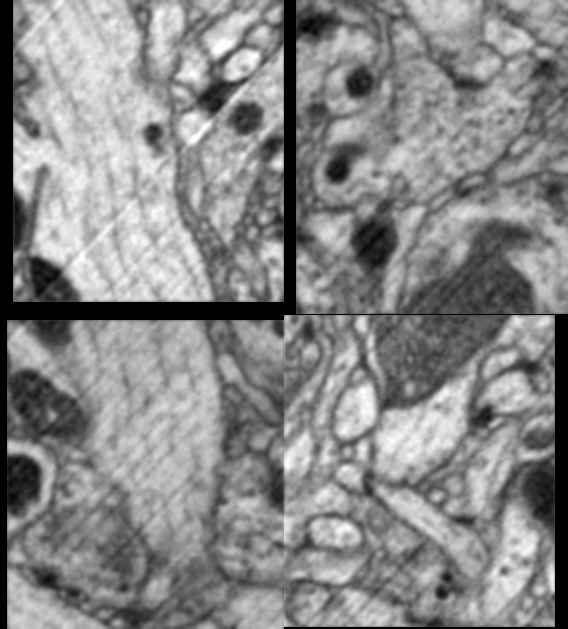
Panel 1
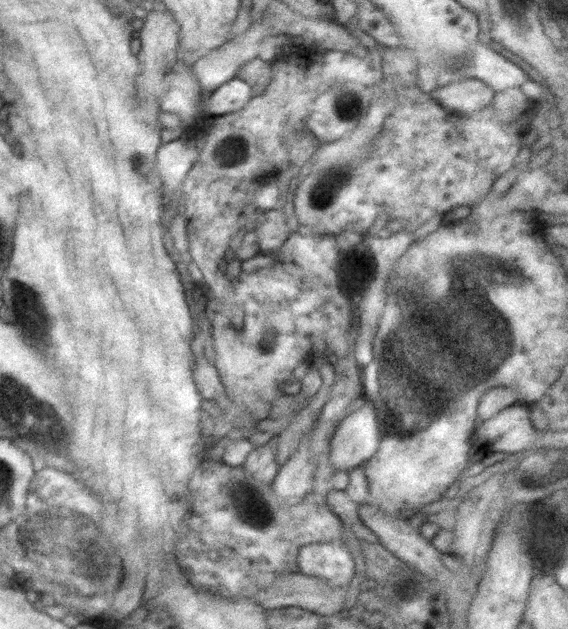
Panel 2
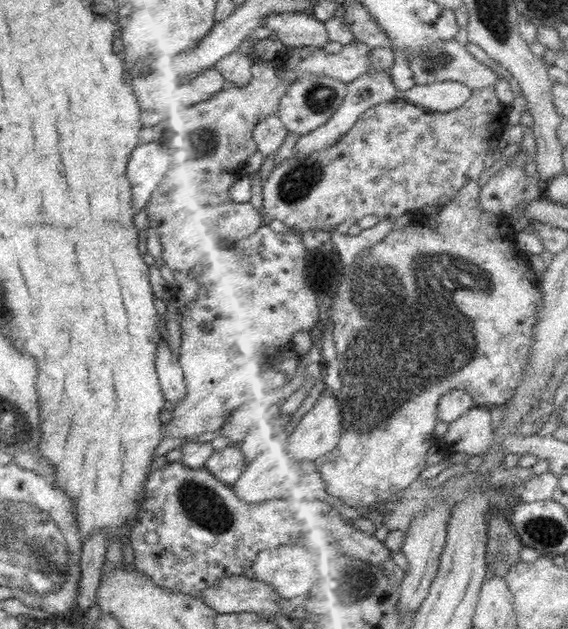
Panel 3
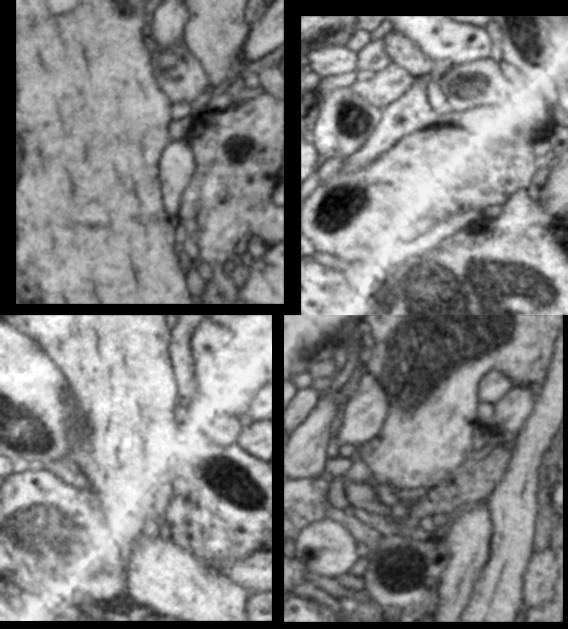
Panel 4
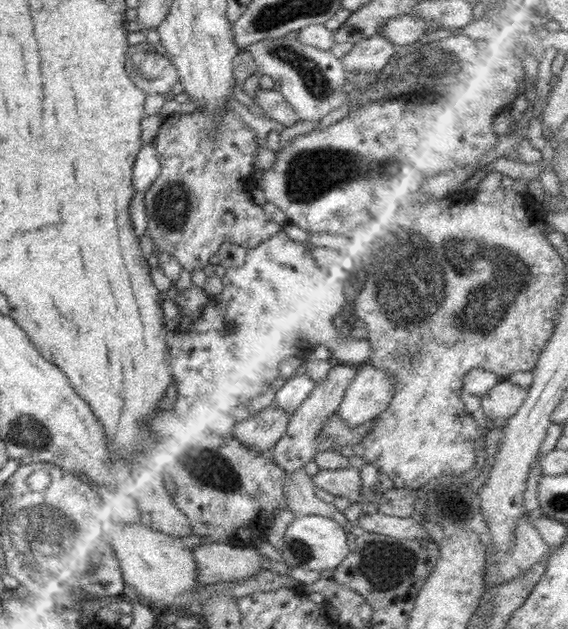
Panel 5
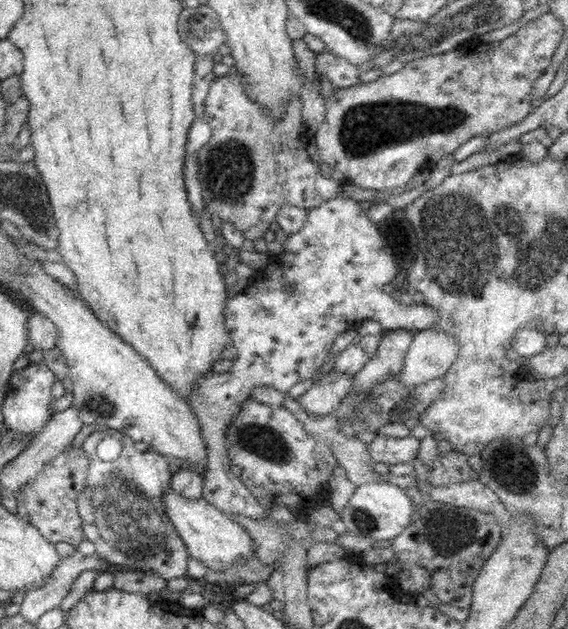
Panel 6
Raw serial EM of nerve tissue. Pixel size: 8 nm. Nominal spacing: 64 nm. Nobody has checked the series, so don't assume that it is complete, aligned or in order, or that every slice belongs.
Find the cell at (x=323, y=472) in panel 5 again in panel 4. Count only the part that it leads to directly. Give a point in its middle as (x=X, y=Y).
(x=361, y=495)

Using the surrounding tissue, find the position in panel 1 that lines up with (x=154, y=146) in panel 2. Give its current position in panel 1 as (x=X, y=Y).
(x=167, y=117)

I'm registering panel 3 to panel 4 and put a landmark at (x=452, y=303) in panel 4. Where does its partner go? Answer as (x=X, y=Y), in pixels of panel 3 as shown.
(x=394, y=295)

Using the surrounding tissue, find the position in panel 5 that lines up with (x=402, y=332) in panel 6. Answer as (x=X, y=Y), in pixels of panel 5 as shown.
(x=348, y=363)

